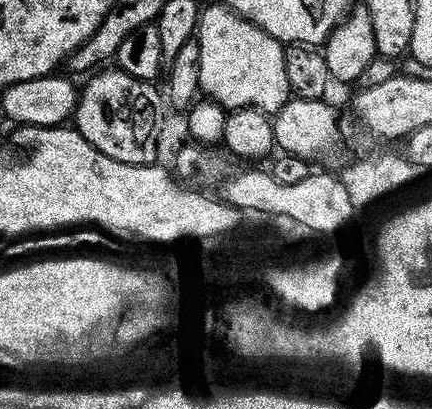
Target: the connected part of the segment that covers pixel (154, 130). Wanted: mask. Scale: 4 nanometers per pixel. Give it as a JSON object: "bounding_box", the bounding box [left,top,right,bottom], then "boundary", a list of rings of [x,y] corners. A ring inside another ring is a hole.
{"bounding_box":[72,67,164,165],"boundary":[[[102,67],[85,78],[72,118],[80,135],[104,155],[120,163],[152,165],[159,160],[164,97],[157,84],[141,81],[117,67]]]}

